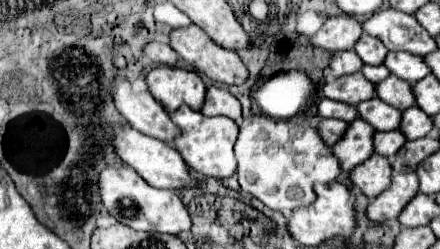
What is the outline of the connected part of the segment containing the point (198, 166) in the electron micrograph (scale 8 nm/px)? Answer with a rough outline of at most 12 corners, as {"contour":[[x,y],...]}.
{"contour":[[188,106],[168,112],[174,148],[198,176],[236,172],[238,126]]}

